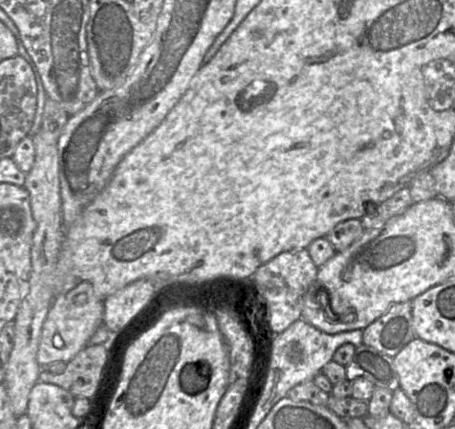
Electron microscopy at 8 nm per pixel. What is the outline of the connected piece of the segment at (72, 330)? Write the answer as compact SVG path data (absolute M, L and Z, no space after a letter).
M87 281L80 282L66 293L56 296L42 327L37 361L41 367L54 362L68 363L88 345L96 330L103 324L104 304Z

